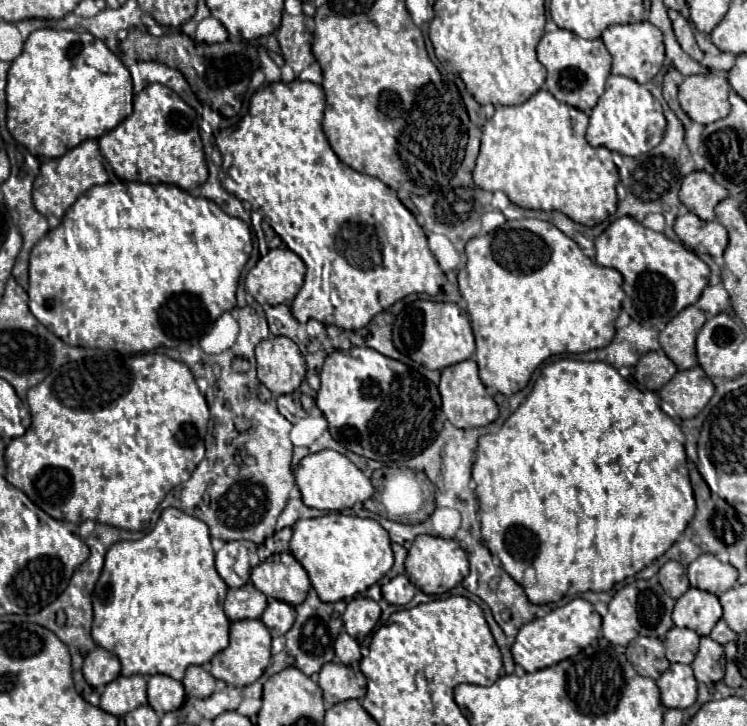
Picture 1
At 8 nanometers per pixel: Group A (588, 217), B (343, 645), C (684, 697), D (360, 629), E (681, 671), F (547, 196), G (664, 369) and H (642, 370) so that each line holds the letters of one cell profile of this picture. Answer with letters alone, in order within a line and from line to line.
A F
B
C E
D
G H

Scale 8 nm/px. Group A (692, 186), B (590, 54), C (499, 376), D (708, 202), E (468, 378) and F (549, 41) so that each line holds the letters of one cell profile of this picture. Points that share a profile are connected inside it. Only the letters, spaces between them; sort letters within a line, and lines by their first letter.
A D
B F
C
E

